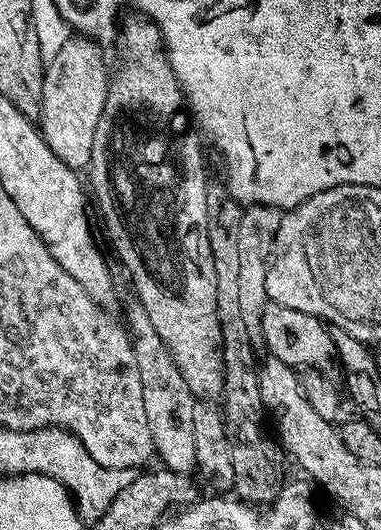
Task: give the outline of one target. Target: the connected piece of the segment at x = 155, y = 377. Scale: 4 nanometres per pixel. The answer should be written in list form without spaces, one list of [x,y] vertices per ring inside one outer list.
[[[136,300],[131,301],[131,306],[127,308],[124,322],[130,341],[134,344],[136,368],[140,368],[144,416],[148,416],[157,461],[162,461],[159,463],[172,472],[193,475],[196,470],[196,443],[192,425],[192,412],[196,405],[194,393],[188,388],[188,380],[180,376],[180,368],[176,368],[176,360],[172,360],[164,340],[156,333],[156,328],[152,328],[148,312],[144,312]]]

